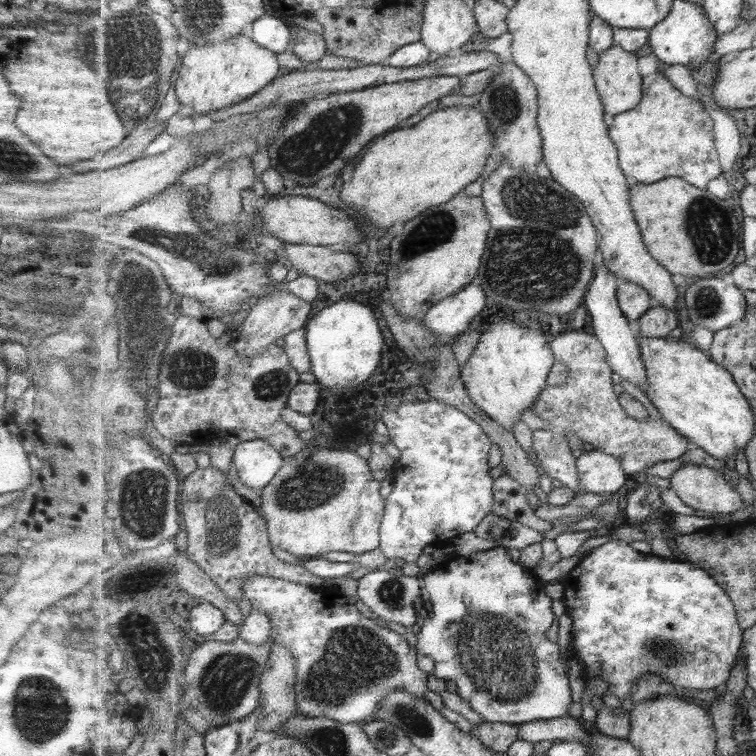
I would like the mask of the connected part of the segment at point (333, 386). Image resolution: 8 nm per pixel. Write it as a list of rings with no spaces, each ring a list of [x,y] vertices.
[[[344,298],[321,309],[309,319],[306,339],[311,356],[311,373],[321,387],[333,392],[345,392],[369,380],[381,362],[385,344],[375,312],[357,300]]]

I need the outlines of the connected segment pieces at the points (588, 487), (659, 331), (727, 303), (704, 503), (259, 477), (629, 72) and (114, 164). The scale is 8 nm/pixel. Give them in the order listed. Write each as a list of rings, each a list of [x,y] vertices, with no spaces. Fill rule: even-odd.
[[[593,449],[587,452],[583,452],[578,458],[577,458],[577,467],[579,467],[579,481],[581,481],[581,487],[583,487],[583,490],[581,490],[581,493],[577,493],[578,494],[584,494],[584,493],[595,493],[596,495],[603,495],[603,496],[612,496],[615,495],[619,492],[619,490],[621,490],[621,488],[623,488],[623,486],[625,486],[625,482],[627,482],[627,478],[629,477],[627,474],[625,474],[625,472],[623,472],[623,468],[621,468],[621,462],[619,461],[619,459],[616,456],[611,456],[609,453],[603,452],[599,449]]]
[[[653,307],[635,325],[641,335],[665,338],[671,334],[671,330],[679,326],[679,316],[671,308]]]
[[[698,277],[697,282],[687,287],[685,291],[684,299],[690,320],[694,324],[703,324],[714,334],[741,322],[750,306],[745,291],[738,288],[729,278]]]
[[[686,462],[671,474],[669,477],[671,488],[683,499],[685,504],[695,508],[695,511],[704,511],[712,513],[713,516],[733,515],[745,508],[741,494],[735,487],[723,476],[719,470],[711,468],[705,464],[693,464]]]
[[[257,438],[239,443],[235,447],[232,463],[245,486],[262,490],[276,478],[284,460],[279,449]]]
[[[613,45],[607,52],[598,55],[594,76],[608,119],[637,108],[644,98],[644,77],[639,74],[639,58],[636,53],[627,52],[620,45]]]
[[[156,119],[143,123],[123,141],[121,146],[109,150],[105,156],[97,154],[91,160],[83,160],[77,164],[71,164],[69,168],[73,172],[91,172],[91,171],[104,171],[117,168],[125,164],[129,164],[137,159],[143,158],[143,152],[153,140],[166,130],[167,122],[159,122]]]

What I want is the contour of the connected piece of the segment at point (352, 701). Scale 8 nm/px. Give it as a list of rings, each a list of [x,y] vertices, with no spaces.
[[[257,574],[245,580],[244,591],[251,606],[271,618],[274,644],[285,646],[297,658],[296,694],[303,714],[327,716],[342,724],[365,724],[374,718],[384,699],[392,693],[404,691],[425,699],[425,694],[431,691],[429,673],[417,666],[418,649],[413,648],[404,635],[379,626],[355,599],[336,591],[336,587],[328,591]]]

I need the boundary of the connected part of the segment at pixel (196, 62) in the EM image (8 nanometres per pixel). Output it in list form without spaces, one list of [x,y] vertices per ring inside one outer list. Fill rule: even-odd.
[[[244,33],[205,46],[189,46],[187,42],[183,45],[179,70],[174,92],[180,103],[193,108],[196,116],[252,98],[279,76],[281,64],[276,52],[261,46],[250,33]]]

